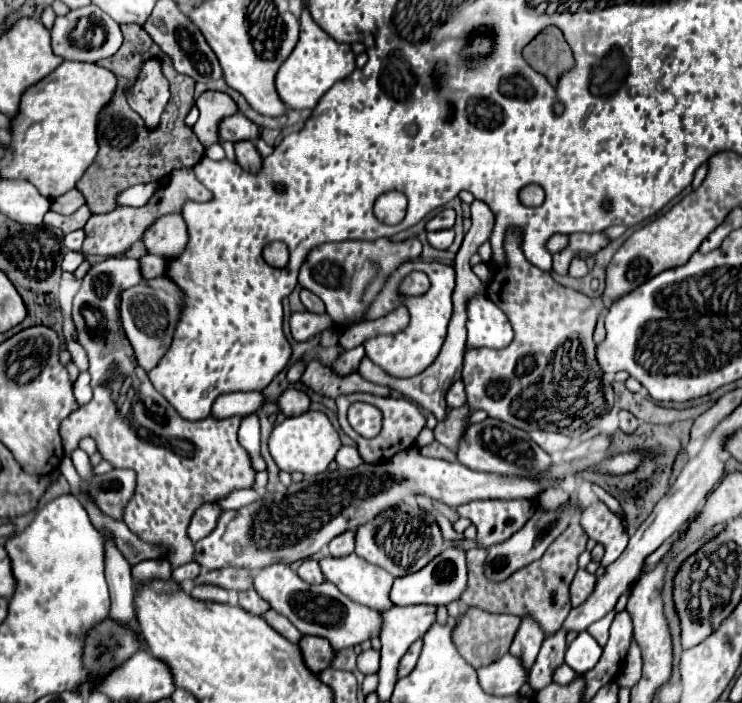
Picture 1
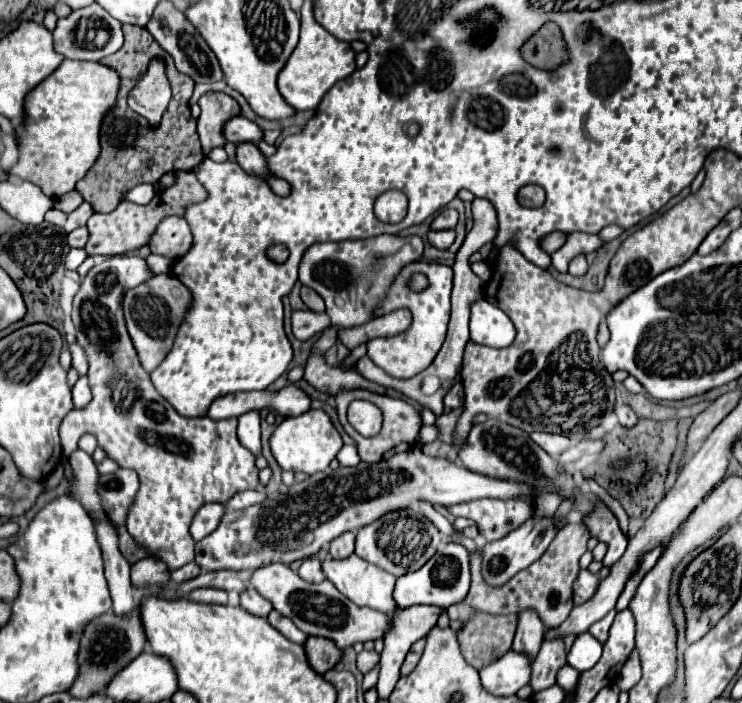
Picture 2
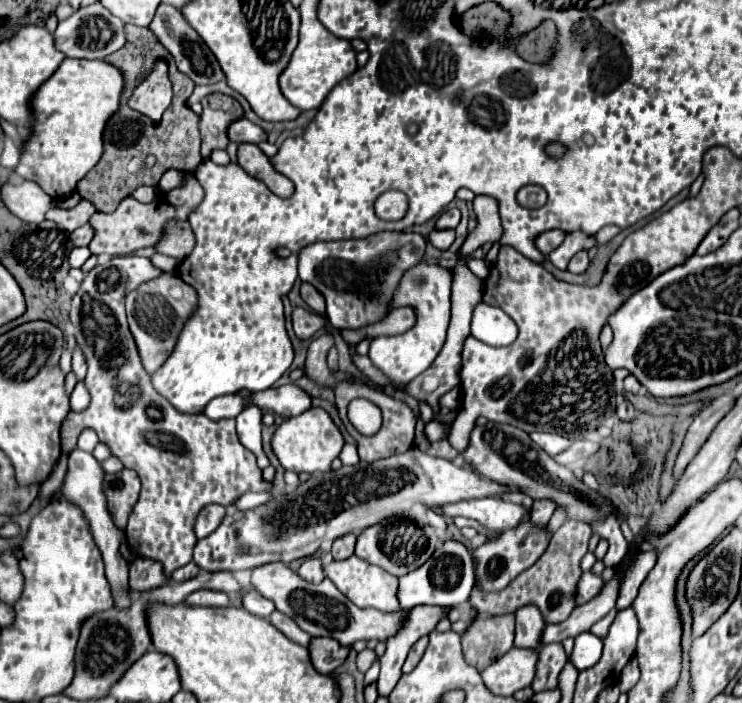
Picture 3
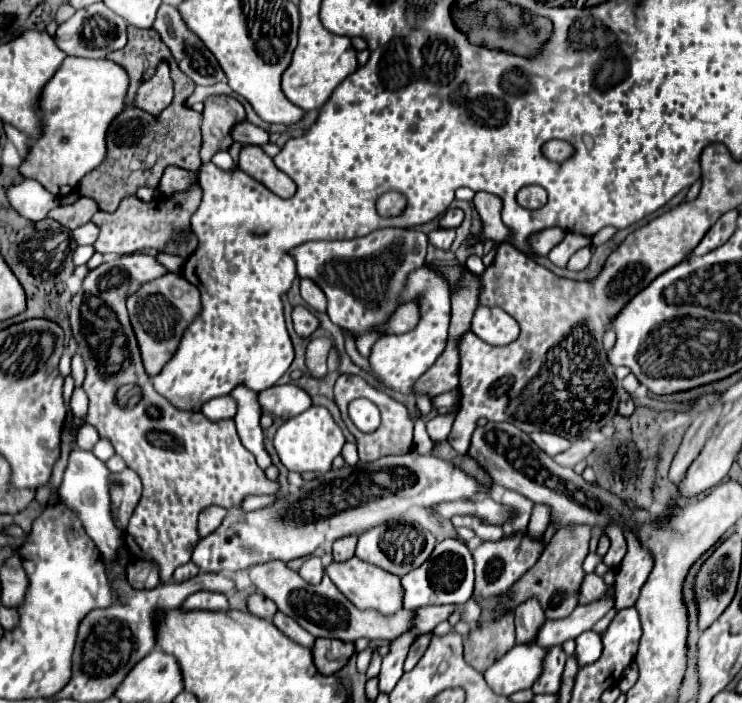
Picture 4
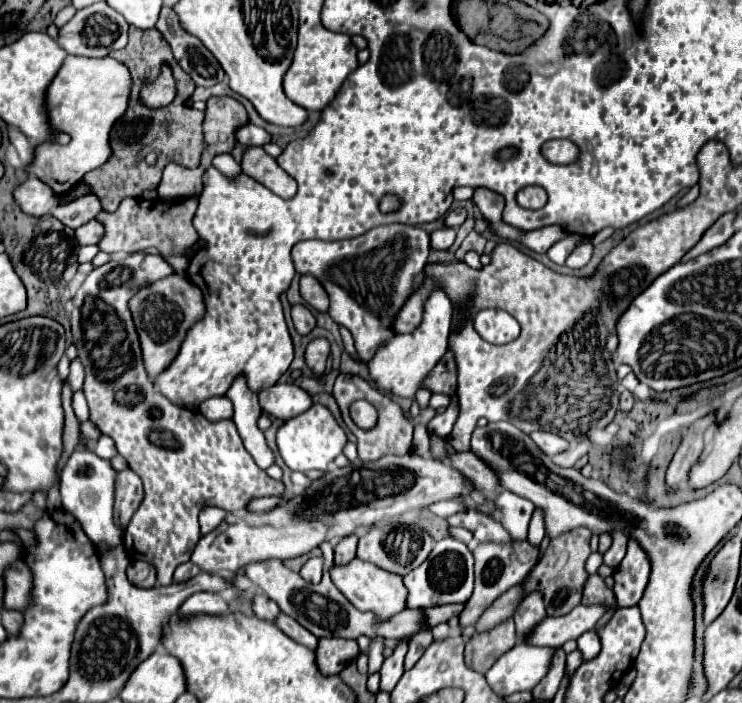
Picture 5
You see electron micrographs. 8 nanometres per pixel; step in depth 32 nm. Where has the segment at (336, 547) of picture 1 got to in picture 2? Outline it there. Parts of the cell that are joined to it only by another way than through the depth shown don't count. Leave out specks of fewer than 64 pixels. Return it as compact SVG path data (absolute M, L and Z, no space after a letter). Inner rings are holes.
M344 532L342 536L334 538L330 544L332 558L348 558L354 552L354 532Z

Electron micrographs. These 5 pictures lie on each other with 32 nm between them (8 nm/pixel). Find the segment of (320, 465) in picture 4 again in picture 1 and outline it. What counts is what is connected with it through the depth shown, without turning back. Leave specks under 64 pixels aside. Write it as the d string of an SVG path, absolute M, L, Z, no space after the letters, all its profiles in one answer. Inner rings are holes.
M308 410L300 416L286 418L284 422L280 422L272 430L272 434L268 438L270 454L272 454L272 458L274 458L274 462L280 470L302 472L302 474L308 474L308 476L324 472L328 468L328 464L334 460L340 446L342 444L340 444L338 432L334 430L330 420L326 418L326 414L314 412L314 410Z

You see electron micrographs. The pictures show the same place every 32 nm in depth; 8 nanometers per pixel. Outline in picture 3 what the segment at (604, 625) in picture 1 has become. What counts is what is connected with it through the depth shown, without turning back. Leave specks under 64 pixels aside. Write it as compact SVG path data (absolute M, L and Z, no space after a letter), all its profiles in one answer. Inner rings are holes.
M616 610L608 612L608 616L604 616L602 620L598 620L598 622L590 628L590 632L592 632L594 636L598 636L598 638L602 638L602 640L604 640L604 636L608 634L608 628L610 628L610 624L612 624L614 616L616 616Z

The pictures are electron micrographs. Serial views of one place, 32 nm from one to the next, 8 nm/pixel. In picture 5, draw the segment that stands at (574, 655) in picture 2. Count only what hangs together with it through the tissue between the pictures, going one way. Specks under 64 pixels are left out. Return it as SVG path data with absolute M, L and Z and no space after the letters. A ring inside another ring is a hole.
M596 630L584 632L576 642L578 642L578 650L582 652L582 662L594 660L600 654L600 638L598 638Z

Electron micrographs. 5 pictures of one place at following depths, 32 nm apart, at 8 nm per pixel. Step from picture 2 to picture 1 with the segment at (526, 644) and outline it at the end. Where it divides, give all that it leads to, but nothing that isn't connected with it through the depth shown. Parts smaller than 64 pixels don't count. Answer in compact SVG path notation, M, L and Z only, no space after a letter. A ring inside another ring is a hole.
M524 618L510 646L510 654L522 660L522 666L526 668L526 672L530 672L538 656L538 650L542 646L542 640L544 640L544 634L540 632L540 626L532 618Z

